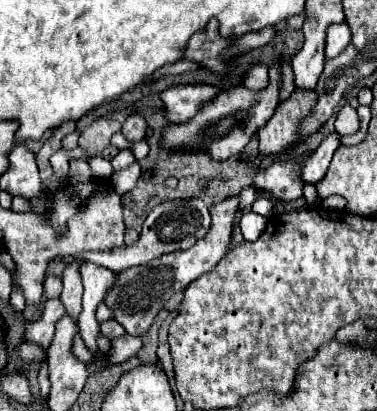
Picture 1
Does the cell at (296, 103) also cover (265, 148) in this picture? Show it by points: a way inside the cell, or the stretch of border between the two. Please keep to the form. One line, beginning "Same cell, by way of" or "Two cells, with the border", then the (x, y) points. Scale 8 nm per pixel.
Same cell, by way of (270, 131), (272, 143)

